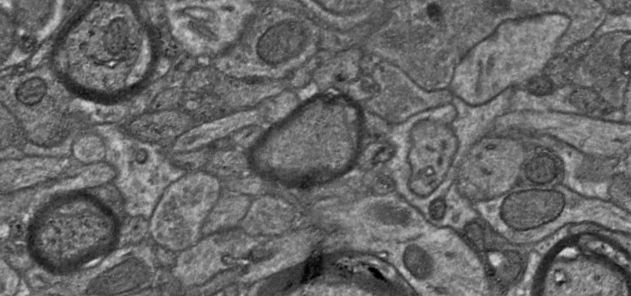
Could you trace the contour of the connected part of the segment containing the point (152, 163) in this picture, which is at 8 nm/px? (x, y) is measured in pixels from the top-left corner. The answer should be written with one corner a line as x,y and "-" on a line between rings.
102,123
73,131
95,133
102,138
106,149
104,161
116,169
112,183
123,198
125,216
149,220
164,190
187,173
169,160
169,144
140,140
129,134
123,124

